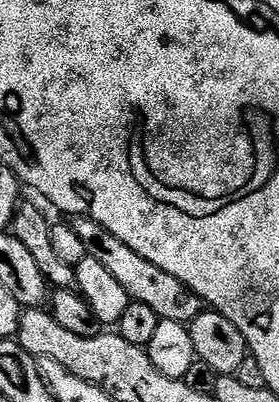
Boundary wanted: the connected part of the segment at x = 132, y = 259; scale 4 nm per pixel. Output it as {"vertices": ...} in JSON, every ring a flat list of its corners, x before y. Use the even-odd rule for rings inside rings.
{"vertices":[[72,217,69,224,73,227,73,231,77,231,78,237,85,242,85,251,88,257,101,262,116,277,117,283,121,283,121,287,125,287,125,291,131,296,132,301,146,303,152,311,157,311,161,321,176,321,190,326,191,321,197,319,199,313,204,312,203,300,189,287,185,287,185,283,181,283,181,279,173,279,173,275,169,275,169,271,161,271,161,267,149,263,149,259,141,259,141,255,137,255,137,251,133,251,133,247,125,247,125,243,121,243,121,239,117,239,117,235,109,235,109,231,105,231,105,227,101,227,101,223,88,217]]}

